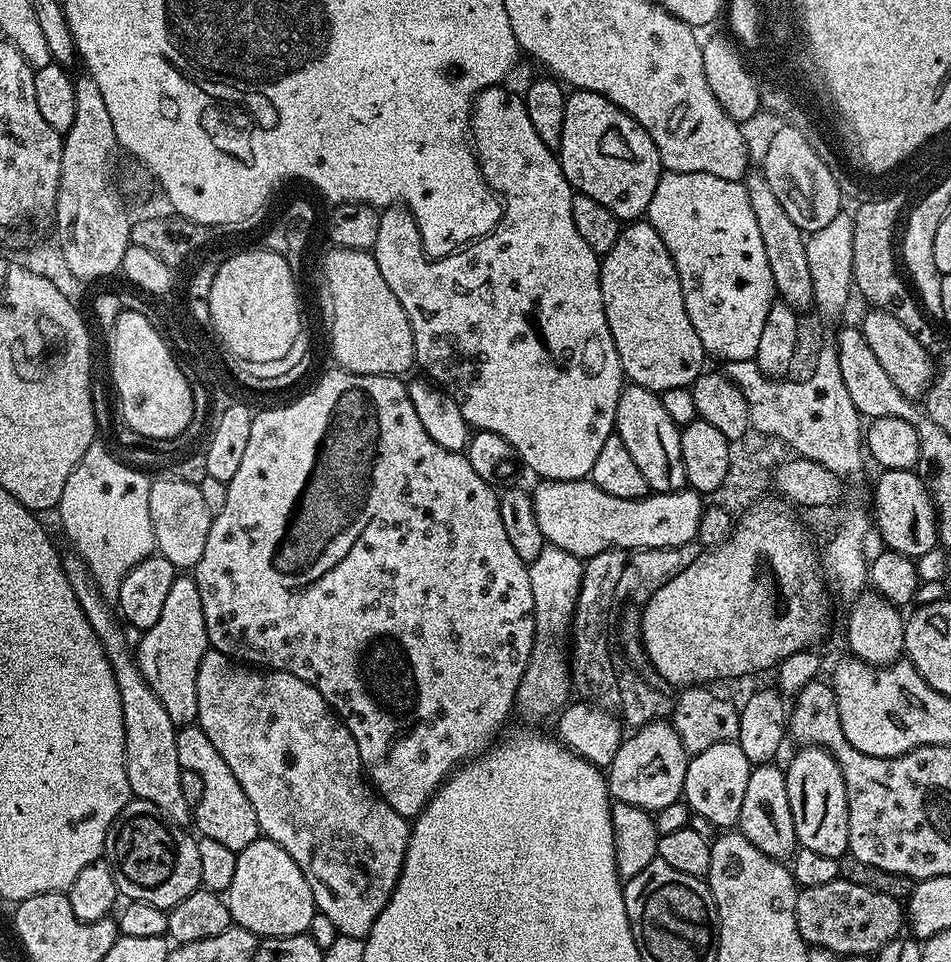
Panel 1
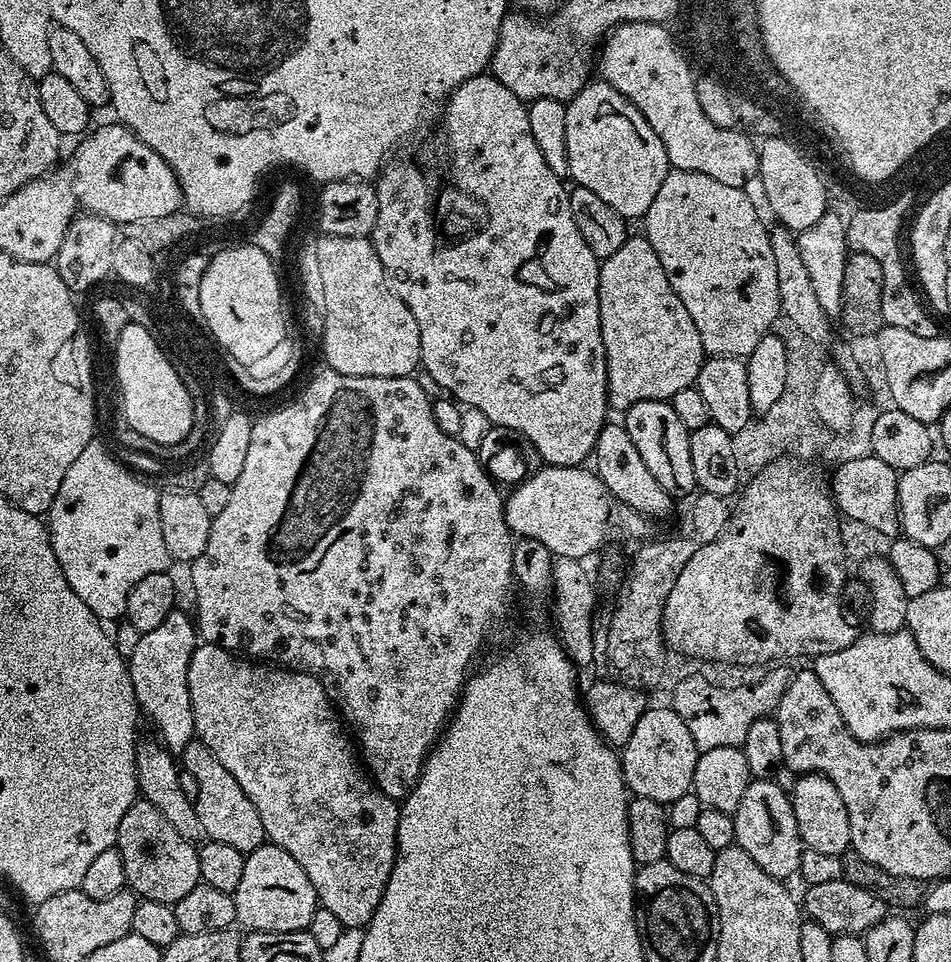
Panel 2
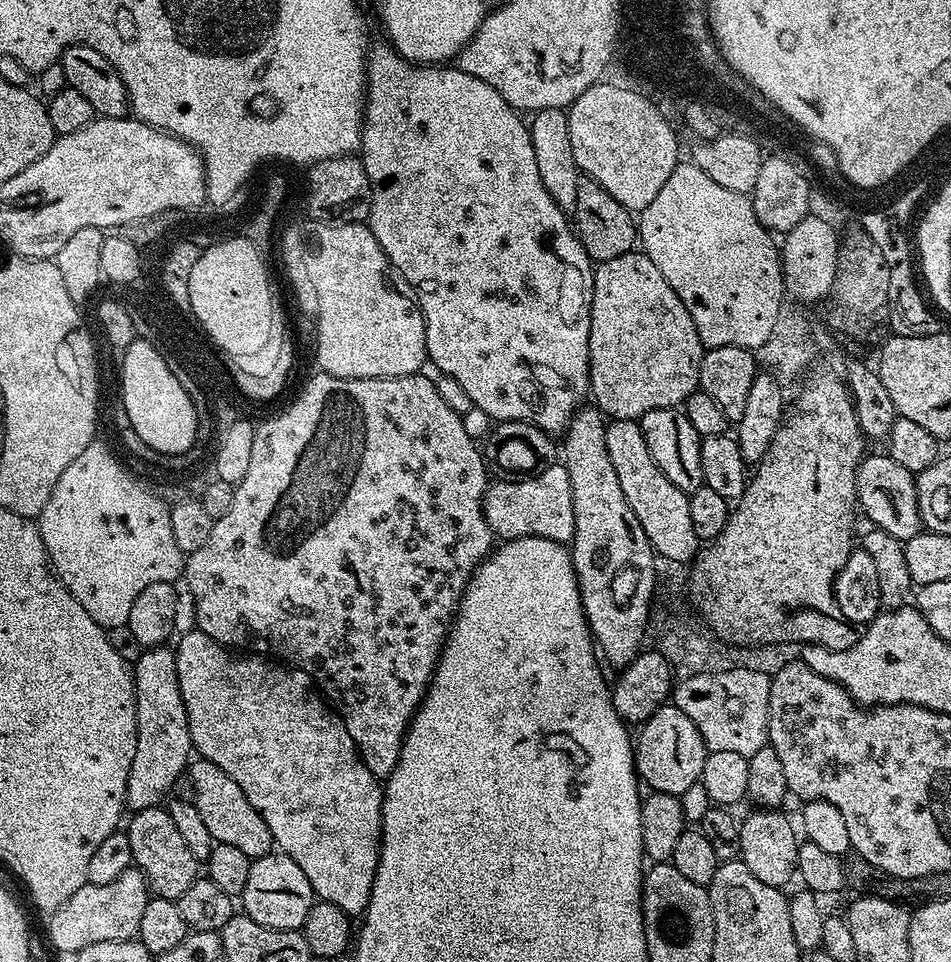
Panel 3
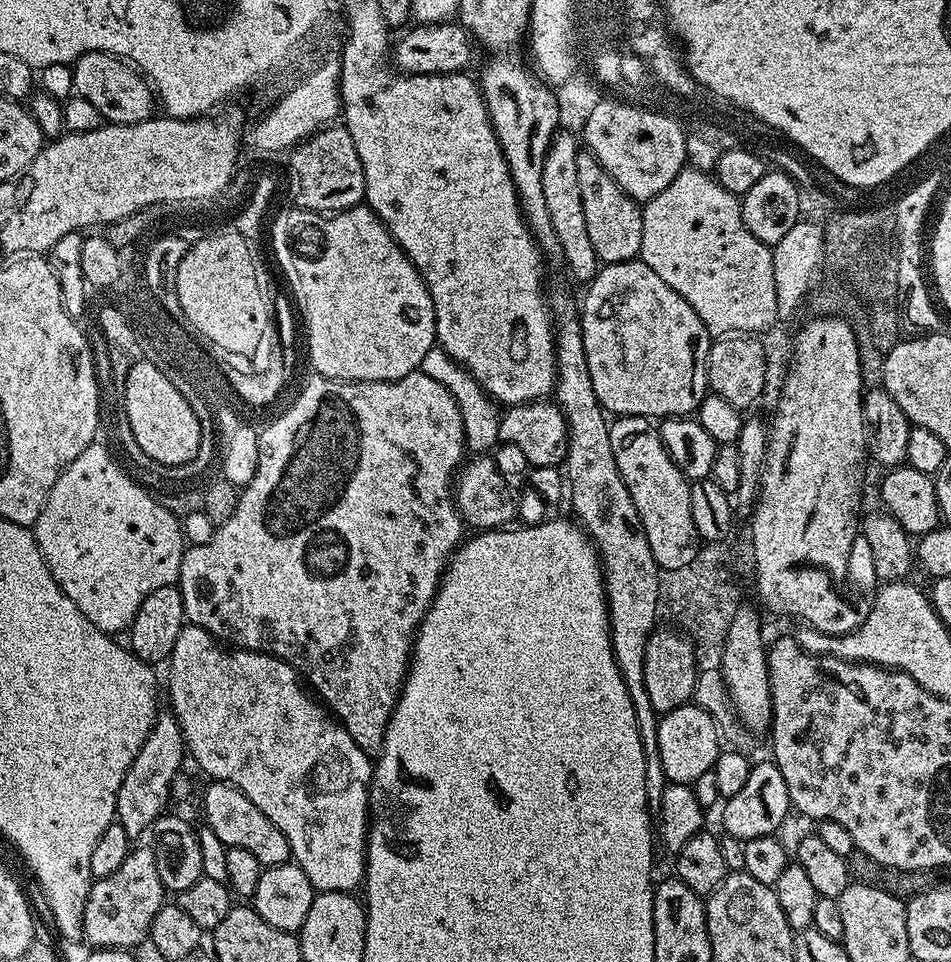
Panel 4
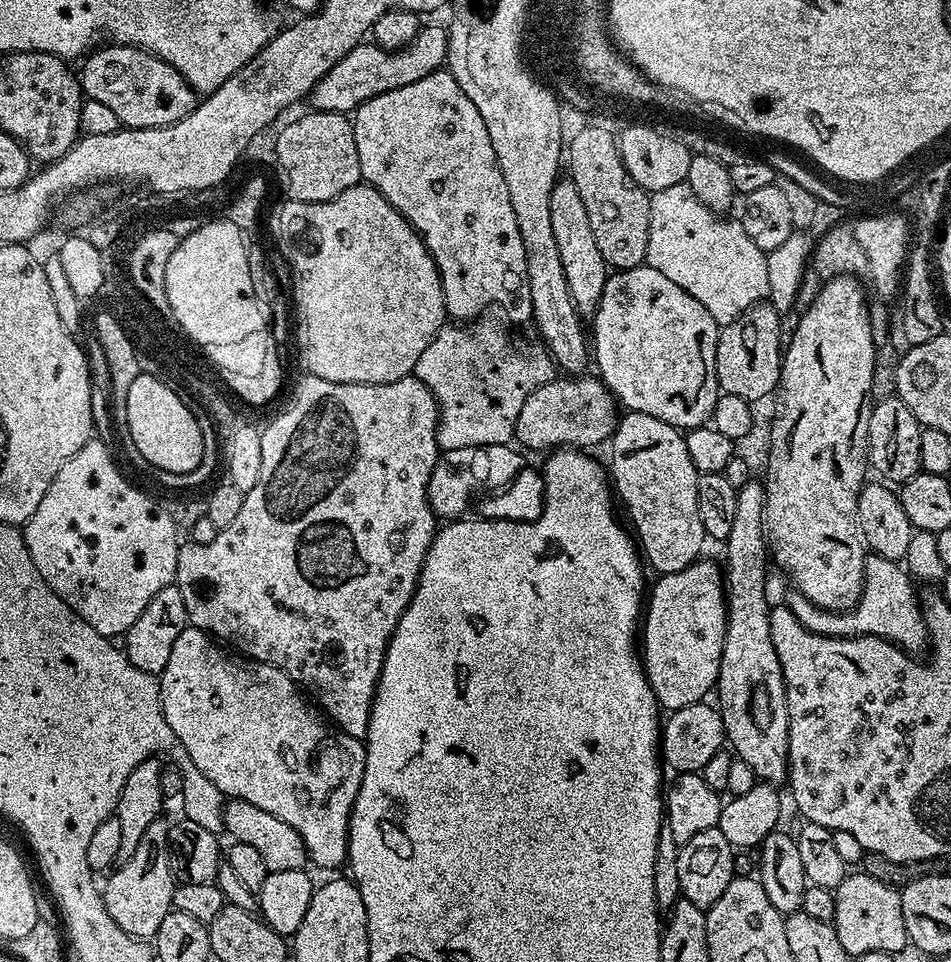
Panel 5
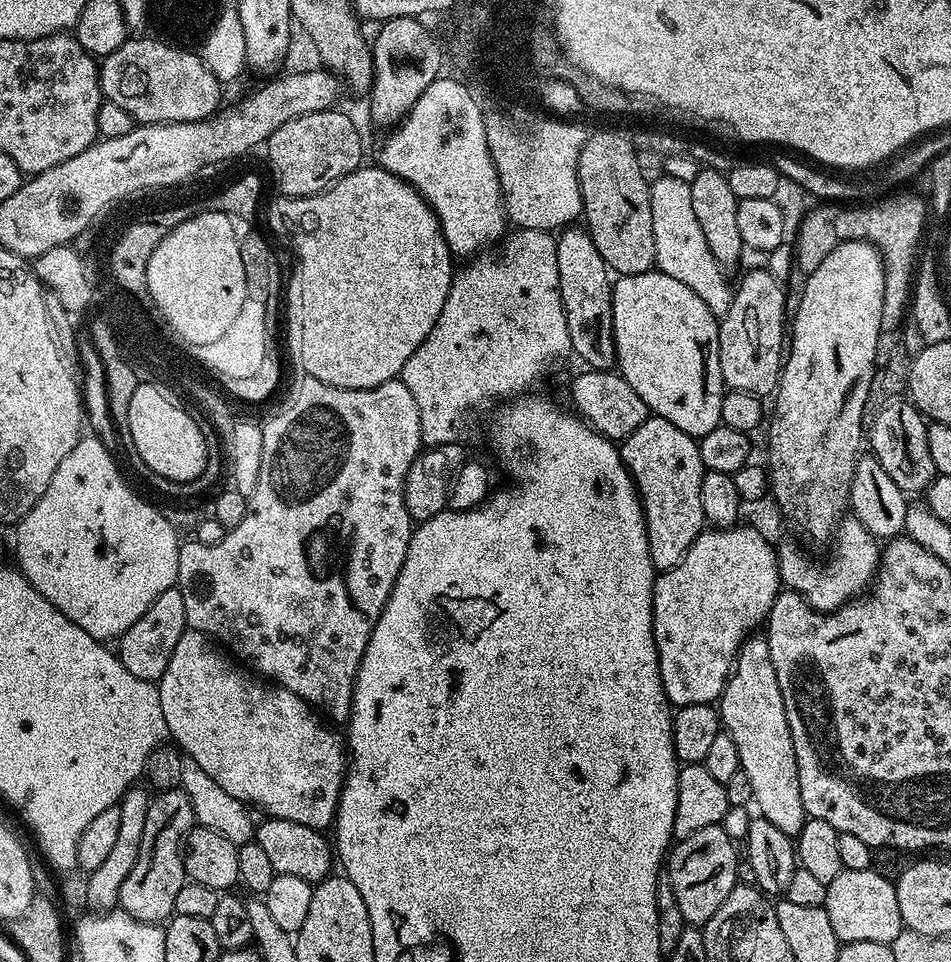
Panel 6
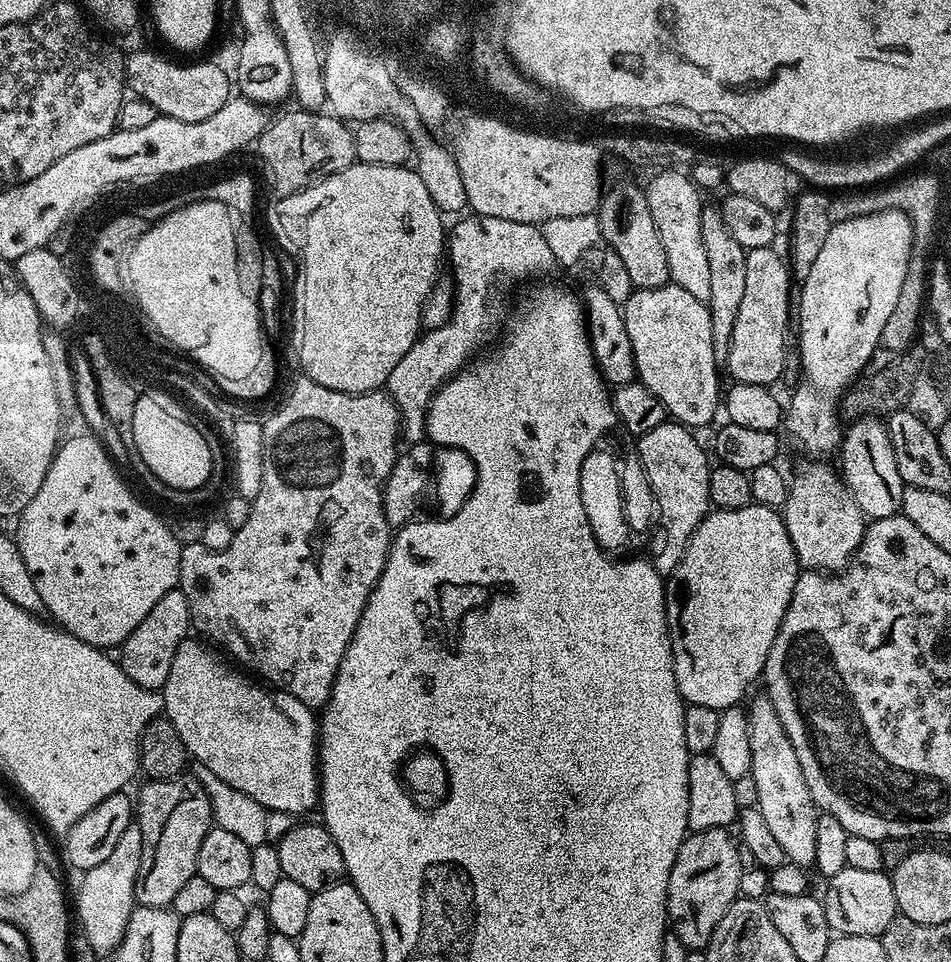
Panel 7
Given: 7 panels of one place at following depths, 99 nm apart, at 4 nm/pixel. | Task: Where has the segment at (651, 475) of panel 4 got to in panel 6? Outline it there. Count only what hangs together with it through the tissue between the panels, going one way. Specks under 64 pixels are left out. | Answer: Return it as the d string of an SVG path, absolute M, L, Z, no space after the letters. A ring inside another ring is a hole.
M649 415L648 420L642 422L642 426L638 426L638 430L634 430L634 434L627 436L619 445L619 450L622 462L628 467L628 473L632 476L632 480L636 484L636 491L640 493L640 502L644 506L644 521L646 522L646 530L648 531L648 545L650 546L652 567L657 570L667 570L674 566L678 566L682 562L686 550L690 550L694 538L698 538L698 534L705 531L706 528L706 521L702 514L702 478L704 477L706 469L700 457L699 443L697 443L690 434L678 430L678 426L674 426L674 422L666 422L666 418L662 418L661 416Z

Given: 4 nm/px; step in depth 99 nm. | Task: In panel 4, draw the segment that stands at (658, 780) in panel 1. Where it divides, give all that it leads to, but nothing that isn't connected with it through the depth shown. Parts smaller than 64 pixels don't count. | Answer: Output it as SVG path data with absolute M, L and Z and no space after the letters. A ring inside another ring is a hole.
M693 702L678 706L659 717L658 753L668 782L691 786L695 780L702 778L702 774L712 770L722 751L720 732L716 729L716 724L717 717Z

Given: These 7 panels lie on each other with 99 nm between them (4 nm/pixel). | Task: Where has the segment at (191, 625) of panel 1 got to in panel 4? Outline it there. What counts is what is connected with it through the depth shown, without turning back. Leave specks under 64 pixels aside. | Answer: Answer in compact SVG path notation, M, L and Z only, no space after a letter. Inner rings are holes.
M161 711L146 742L142 742L142 750L138 750L134 762L130 762L126 778L122 778L122 786L118 786L115 823L120 824L128 836L139 838L143 832L147 833L151 829L156 819L165 815L167 808L164 807L172 800L174 774L182 770L183 764L180 763L183 760L186 760L186 749L180 723L171 711Z

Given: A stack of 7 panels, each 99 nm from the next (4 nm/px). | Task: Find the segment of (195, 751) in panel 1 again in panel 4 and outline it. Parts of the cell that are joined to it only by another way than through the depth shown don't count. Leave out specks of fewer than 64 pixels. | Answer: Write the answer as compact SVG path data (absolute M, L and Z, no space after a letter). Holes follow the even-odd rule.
M223 782L209 783L209 788L204 792L204 821L203 823L214 834L218 834L220 841L228 848L241 848L249 854L254 854L258 862L264 868L273 868L279 864L287 864L292 860L290 842L286 842L286 834L242 794L242 790L235 788L233 784Z

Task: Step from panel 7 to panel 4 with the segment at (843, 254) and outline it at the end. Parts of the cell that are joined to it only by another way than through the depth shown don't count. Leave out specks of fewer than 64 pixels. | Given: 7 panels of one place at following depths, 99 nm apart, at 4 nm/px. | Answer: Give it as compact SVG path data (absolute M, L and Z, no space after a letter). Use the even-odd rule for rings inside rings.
M824 314L807 321L809 324L795 337L791 367L785 378L785 386L780 400L774 407L776 417L770 420L768 430L768 453L764 459L764 469L760 475L760 486L752 509L752 564L756 567L756 592L760 600L772 612L780 616L793 616L807 627L822 630L827 636L845 636L864 620L864 612L856 609L854 601L848 597L848 563L852 560L852 547L858 544L858 521L861 519L860 495L864 492L864 463L869 463L868 434L864 424L864 394L866 385L860 373L860 342L853 325L836 314Z

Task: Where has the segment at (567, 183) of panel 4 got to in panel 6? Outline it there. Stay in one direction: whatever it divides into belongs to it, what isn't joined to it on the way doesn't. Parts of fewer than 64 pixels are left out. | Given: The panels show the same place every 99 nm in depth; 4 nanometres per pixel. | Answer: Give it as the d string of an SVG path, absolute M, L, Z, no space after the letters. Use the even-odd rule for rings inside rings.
M565 227L556 242L560 297L566 310L570 346L574 356L584 363L581 365L592 370L612 370L616 368L616 343L612 325L614 280L602 254L598 254L598 246L594 246L592 236L583 227L576 227Z

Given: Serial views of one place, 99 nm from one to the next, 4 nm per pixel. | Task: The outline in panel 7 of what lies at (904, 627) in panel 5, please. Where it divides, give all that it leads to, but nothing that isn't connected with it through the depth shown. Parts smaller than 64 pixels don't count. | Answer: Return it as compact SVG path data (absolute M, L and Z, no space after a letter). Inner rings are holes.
M804 458L788 480L788 497L782 509L786 534L794 548L801 569L835 574L848 565L864 537L866 517L844 485L841 473L820 458Z

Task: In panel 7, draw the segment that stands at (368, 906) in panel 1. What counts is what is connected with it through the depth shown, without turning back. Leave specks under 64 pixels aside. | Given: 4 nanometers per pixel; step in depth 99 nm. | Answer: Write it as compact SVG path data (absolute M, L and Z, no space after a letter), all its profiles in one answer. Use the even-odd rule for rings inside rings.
M186 639L178 646L178 654L174 654L174 662L170 662L170 678L166 678L162 689L162 695L164 697L163 715L174 726L174 730L178 730L178 738L182 738L185 753L195 763L206 766L206 770L210 770L210 774L218 774L218 778L222 778L222 782L226 782L226 786L234 786L234 790L242 790L242 794L250 794L250 798L254 798L254 802L258 802L263 808L268 809L269 813L285 812L288 816L300 816L303 812L310 811L311 808L315 809L320 799L317 713L313 709L307 708L302 702L298 702L298 698L294 698L288 692L273 690L271 687L261 686L259 683L256 683L257 685L251 684L243 676L243 674L245 675L243 671L237 670L231 663L228 663L229 665L223 664L211 652L213 649L207 643L201 642L199 639L196 639L196 641L195 639Z

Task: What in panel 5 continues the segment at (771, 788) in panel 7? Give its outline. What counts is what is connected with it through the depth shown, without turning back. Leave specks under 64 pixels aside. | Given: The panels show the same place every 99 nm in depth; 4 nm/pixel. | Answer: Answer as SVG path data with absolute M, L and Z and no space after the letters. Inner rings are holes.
M749 478L746 486L738 489L736 497L738 506L734 513L734 526L727 540L728 569L725 567L722 572L722 579L726 585L728 621L720 659L720 676L716 679L714 692L715 695L720 695L718 707L731 751L742 762L746 762L750 770L754 770L757 781L780 786L788 779L788 703L782 666L778 662L778 653L775 652L774 642L770 638L770 603L768 604L768 592L764 589L764 583L768 580L768 564L770 568L770 549L764 531L766 494L763 479Z

